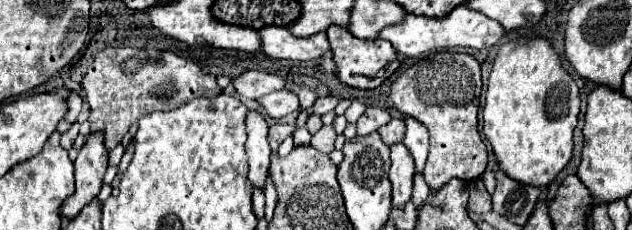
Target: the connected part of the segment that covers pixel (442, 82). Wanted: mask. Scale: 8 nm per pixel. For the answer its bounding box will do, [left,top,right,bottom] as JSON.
[391,51,489,191]

